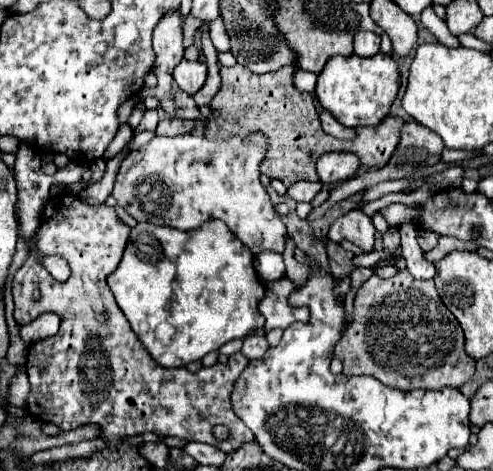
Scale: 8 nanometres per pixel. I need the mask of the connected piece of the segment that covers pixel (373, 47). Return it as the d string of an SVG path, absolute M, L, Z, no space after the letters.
M361 30L355 34L355 54L357 56L375 56L379 52L379 36L373 34L373 32L367 32L367 30Z

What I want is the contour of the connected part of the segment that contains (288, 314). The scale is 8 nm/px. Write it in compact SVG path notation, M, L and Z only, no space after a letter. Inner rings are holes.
M281 278L277 282L267 284L267 294L259 302L259 312L265 316L265 332L273 328L285 330L293 322L307 322L307 308L289 308L287 296L295 290L295 284L289 278Z

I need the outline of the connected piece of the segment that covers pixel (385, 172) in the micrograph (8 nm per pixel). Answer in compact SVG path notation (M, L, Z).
M415 120L403 124L403 128L401 128L401 142L397 144L397 148L395 148L391 160L387 162L387 166L377 168L377 170L369 170L369 172L361 172L361 174L349 178L349 182L345 182L345 184L341 184L341 186L335 186L335 188L331 190L329 200L326 200L321 206L313 208L307 220L312 222L321 218L333 204L337 204L337 202L341 202L341 200L345 200L345 198L349 198L349 196L361 192L363 188L371 188L371 186L375 186L375 184L379 184L379 182L387 182L387 180L401 180L401 178L407 178L407 176L415 174L417 170L421 170L423 166L435 166L435 164L441 160L443 148L445 148L445 146L443 146L441 138L437 138L437 134L433 134L429 128L421 126L421 124L415 122Z

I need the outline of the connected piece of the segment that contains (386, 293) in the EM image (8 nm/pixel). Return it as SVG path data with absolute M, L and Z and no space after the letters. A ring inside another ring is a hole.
M407 270L397 272L393 278L379 278L373 274L367 282L363 282L355 296L353 322L347 326L343 338L335 346L335 356L343 360L345 376L361 376L369 374L383 382L385 386L397 390L413 390L413 388L429 388L439 390L445 386L459 388L467 382L475 372L475 360L469 358L463 350L463 330L457 324L455 316L441 302L433 280L415 280Z

